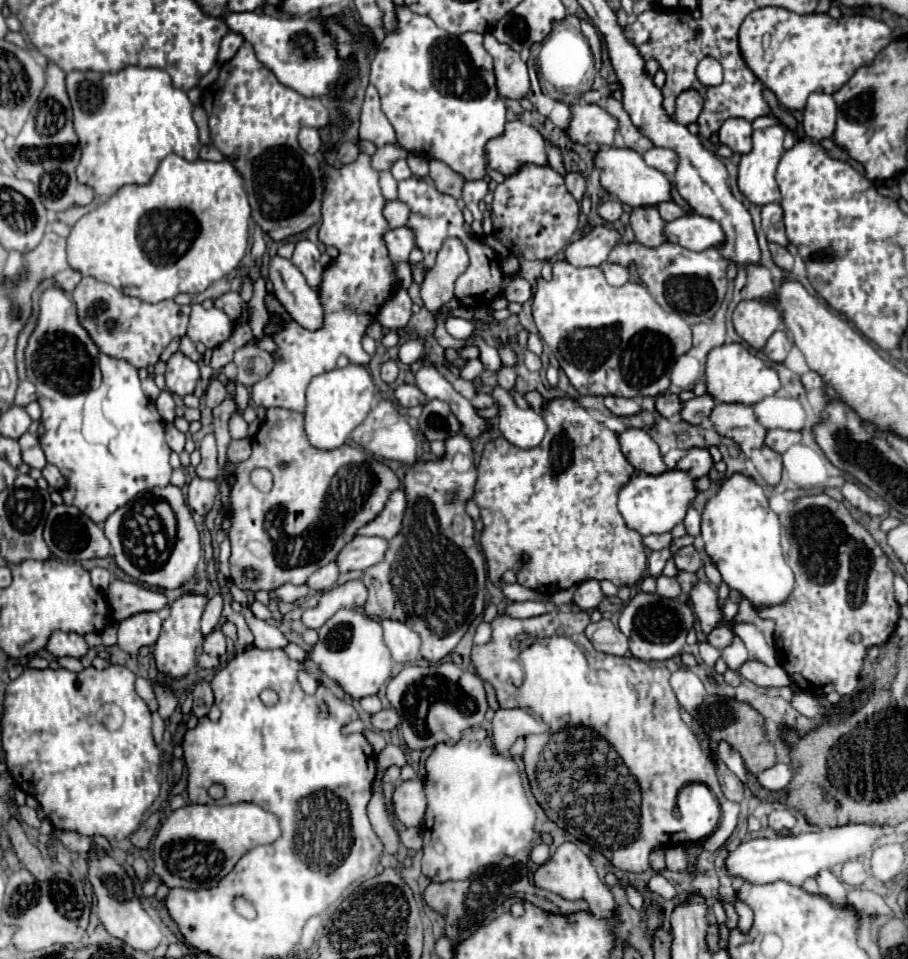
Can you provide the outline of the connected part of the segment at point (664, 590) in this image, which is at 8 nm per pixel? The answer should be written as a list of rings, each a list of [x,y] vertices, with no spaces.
[[[658,577],[658,587],[656,587],[656,593],[660,593],[660,597],[668,597],[668,599],[674,599],[680,595],[680,583],[678,579],[674,577]]]

